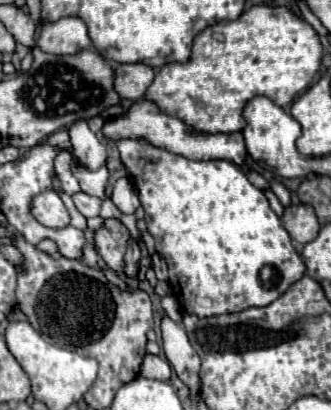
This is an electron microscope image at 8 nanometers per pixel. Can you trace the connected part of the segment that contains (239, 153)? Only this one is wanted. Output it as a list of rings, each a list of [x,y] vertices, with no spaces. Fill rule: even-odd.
[[[148,99],[132,103],[130,109],[124,111],[120,117],[106,119],[102,133],[112,141],[144,139],[144,141],[152,143],[154,147],[166,149],[170,153],[176,153],[176,155],[182,155],[188,159],[204,159],[204,161],[224,159],[224,161],[230,161],[234,165],[246,163],[246,147],[244,147],[244,137],[240,131],[236,131],[236,133],[214,133],[214,135],[212,133],[194,133],[192,135],[190,127],[184,121],[162,113],[158,109],[158,105],[154,101],[148,101]]]

